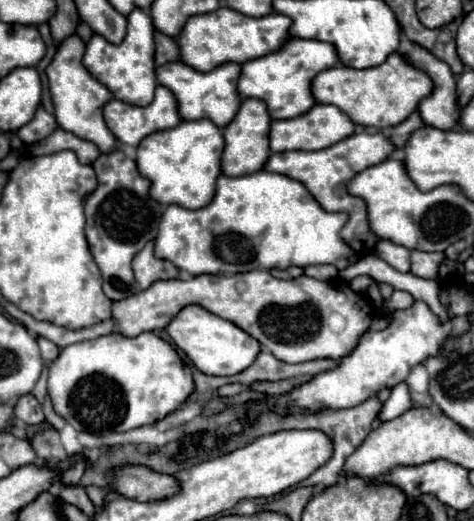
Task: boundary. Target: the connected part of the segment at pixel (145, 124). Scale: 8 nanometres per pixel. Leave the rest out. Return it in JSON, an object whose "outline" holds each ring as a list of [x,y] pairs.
{"outline":[[[157,85],[155,89],[155,99],[151,105],[147,107],[135,107],[135,105],[127,105],[123,101],[109,101],[103,109],[103,117],[105,117],[105,123],[107,127],[111,129],[111,133],[117,137],[117,141],[125,143],[125,145],[133,145],[137,147],[139,141],[155,131],[163,131],[163,129],[173,129],[175,125],[181,123],[181,117],[179,117],[179,109],[177,109],[177,101],[175,101],[175,95],[163,87],[163,85]]]}

